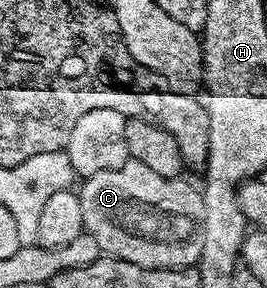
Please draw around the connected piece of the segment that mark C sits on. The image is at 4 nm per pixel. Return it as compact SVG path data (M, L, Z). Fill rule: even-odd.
M129 160L122 167L118 167L114 171L98 171L98 175L83 178L84 186L78 189L80 202L82 203L82 223L84 224L84 232L89 233L94 239L94 243L98 243L101 254L117 257L119 261L126 263L134 263L138 267L146 267L147 269L186 269L195 266L202 255L202 223L204 222L204 199L199 188L196 189L192 185L187 185L184 179L180 177L163 177L155 171L150 171L150 167L142 167L142 163Z

